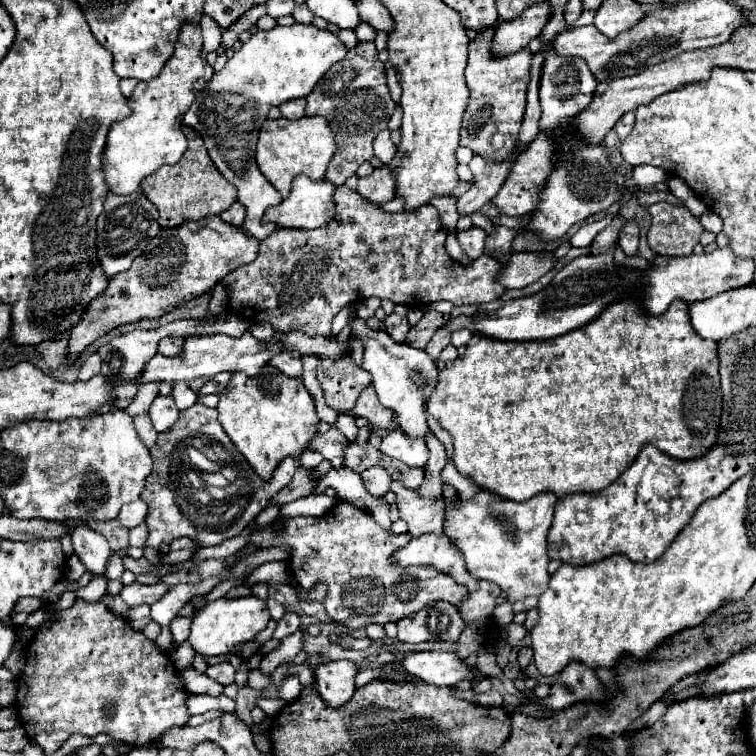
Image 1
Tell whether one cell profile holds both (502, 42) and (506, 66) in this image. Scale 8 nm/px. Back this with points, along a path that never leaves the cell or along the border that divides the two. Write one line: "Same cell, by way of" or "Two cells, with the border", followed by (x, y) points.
Two cells, with the border (495, 27), (495, 36), (490, 44), (491, 53), (495, 57), (508, 57), (513, 53), (518, 53), (521, 49), (527, 48)

